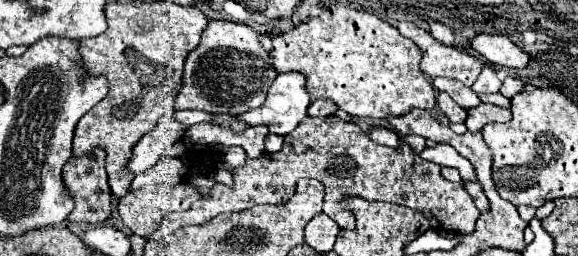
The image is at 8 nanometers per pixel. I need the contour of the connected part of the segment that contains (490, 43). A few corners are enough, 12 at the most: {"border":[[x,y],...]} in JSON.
{"border":[[478,34],[470,48],[484,60],[524,68],[530,56],[506,36]]}

